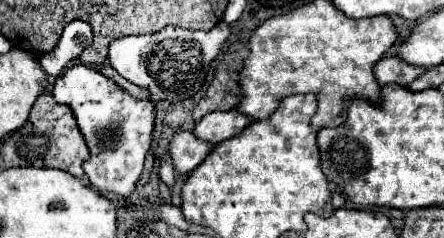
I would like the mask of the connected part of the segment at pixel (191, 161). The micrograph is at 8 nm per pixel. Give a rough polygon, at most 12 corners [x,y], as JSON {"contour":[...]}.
{"contour":[[177,131],[169,143],[173,167],[191,173],[211,145]]}

